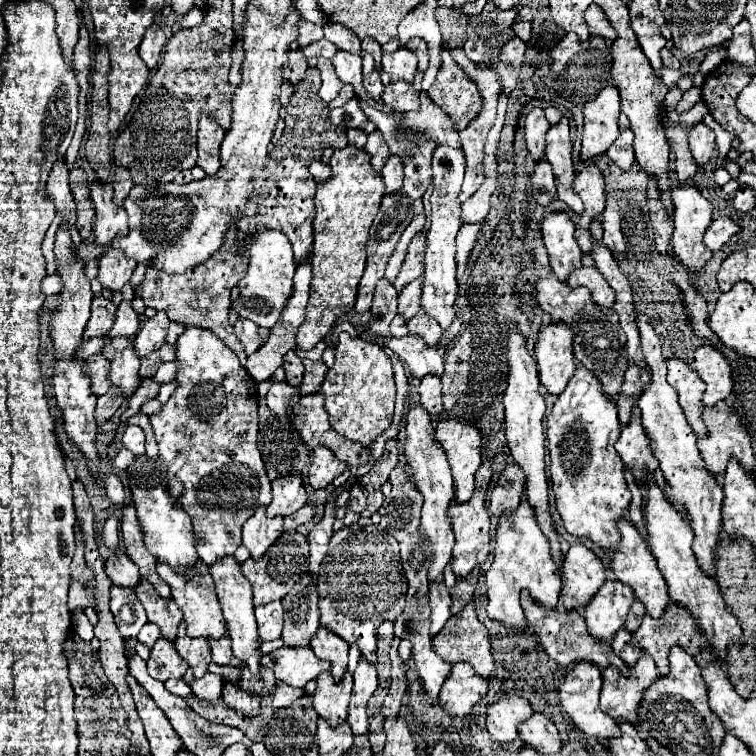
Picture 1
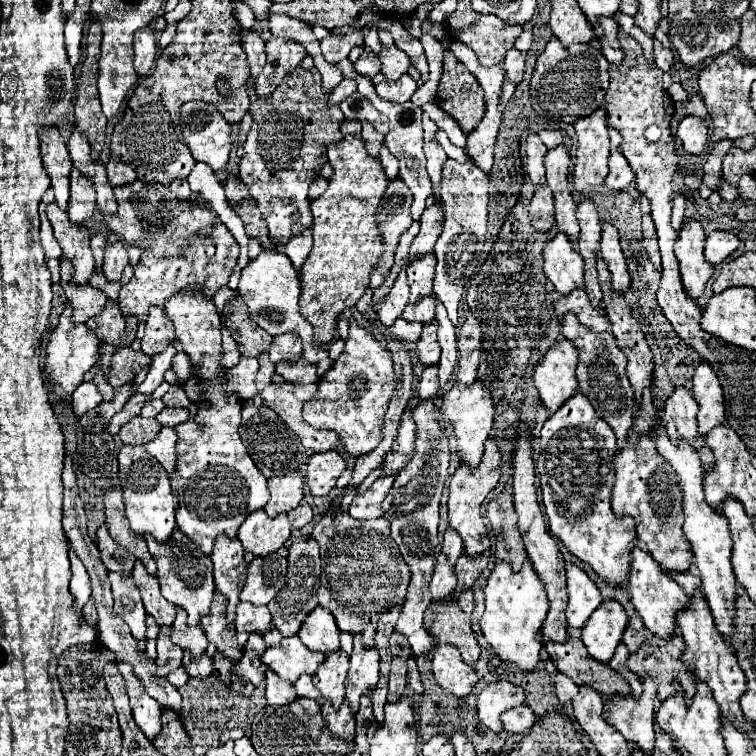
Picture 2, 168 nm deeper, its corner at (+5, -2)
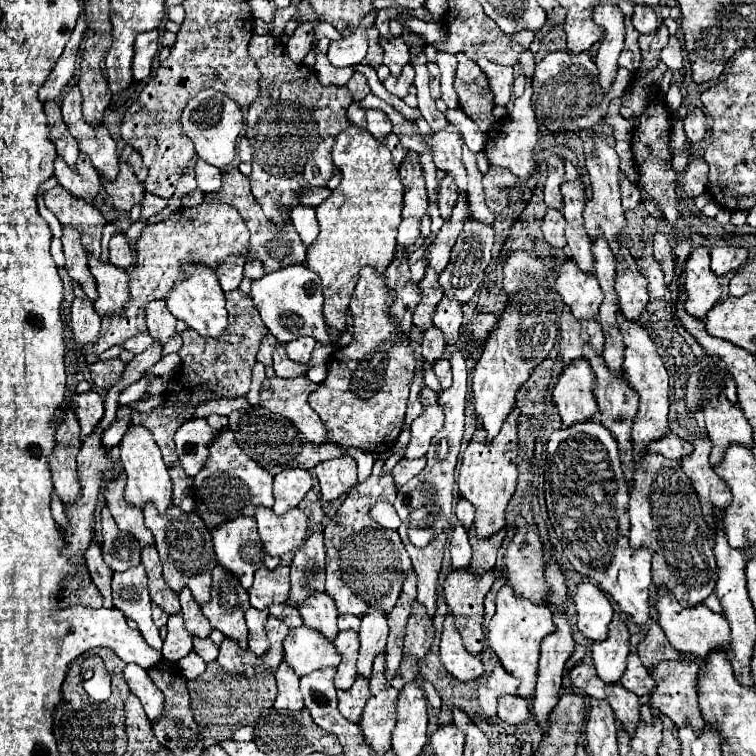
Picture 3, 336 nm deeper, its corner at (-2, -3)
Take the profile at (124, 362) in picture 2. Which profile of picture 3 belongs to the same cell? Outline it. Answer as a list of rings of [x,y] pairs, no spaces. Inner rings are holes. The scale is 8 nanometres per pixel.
[[[121,358],[97,360],[89,370],[91,370],[93,384],[103,388],[103,390],[109,390],[121,378],[121,374],[125,370],[125,362]]]

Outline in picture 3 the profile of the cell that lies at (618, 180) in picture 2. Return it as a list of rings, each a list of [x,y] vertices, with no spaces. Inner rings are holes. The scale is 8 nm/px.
[[[621,174],[621,198],[623,198],[623,208],[635,208],[641,200],[641,192],[639,186],[635,182],[631,182],[625,174]]]

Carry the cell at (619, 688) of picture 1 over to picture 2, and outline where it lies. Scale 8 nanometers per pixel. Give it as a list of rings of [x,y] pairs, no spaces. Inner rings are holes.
[[[646,677],[644,693],[640,699],[626,697],[626,701],[622,701],[622,697],[614,697],[614,701],[604,703],[604,721],[614,725],[616,731],[620,731],[626,741],[630,741],[636,749],[640,749],[646,755],[650,755],[654,749],[654,701],[656,701],[656,685]]]

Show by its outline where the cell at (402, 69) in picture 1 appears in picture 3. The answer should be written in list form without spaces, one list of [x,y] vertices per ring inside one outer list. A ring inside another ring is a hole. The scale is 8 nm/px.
[[[393,38],[393,40],[379,40],[383,52],[385,52],[385,60],[383,64],[391,70],[393,76],[399,76],[403,66],[409,64],[409,48],[405,46],[405,42],[401,38]]]

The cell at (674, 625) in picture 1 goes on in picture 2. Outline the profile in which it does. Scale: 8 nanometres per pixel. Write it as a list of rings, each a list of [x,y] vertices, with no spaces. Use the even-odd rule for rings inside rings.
[[[674,635],[668,641],[662,641],[660,637],[650,637],[646,641],[646,645],[638,653],[630,655],[626,665],[628,665],[630,671],[634,671],[638,675],[638,679],[644,679],[644,677],[652,677],[654,679],[654,683],[658,687],[658,699],[660,701],[664,701],[666,697],[672,697],[676,693],[676,689],[672,687],[672,683],[676,681],[676,683],[682,685],[684,699],[690,703],[694,693],[696,693],[696,681],[694,681],[694,677],[690,677],[690,669],[686,669],[686,665],[680,661],[682,653],[684,653],[684,641],[682,641],[680,635]]]

